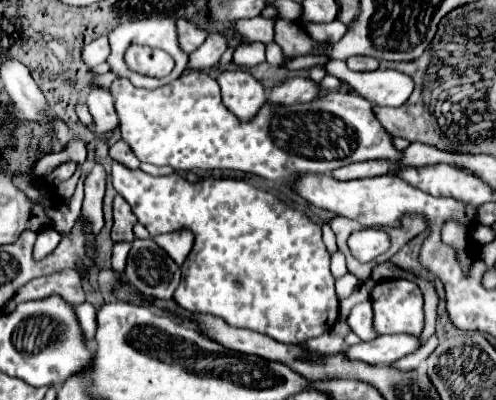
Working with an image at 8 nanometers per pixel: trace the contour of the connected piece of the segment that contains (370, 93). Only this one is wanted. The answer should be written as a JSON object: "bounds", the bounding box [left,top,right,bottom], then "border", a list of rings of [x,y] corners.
{"bounds":[326,60,414,108],"border":[[[328,60],[326,72],[348,82],[354,92],[358,92],[362,98],[370,100],[376,106],[398,108],[410,98],[414,90],[414,80],[408,74],[394,68],[386,70],[382,68],[374,72],[354,72],[342,60]]]}

